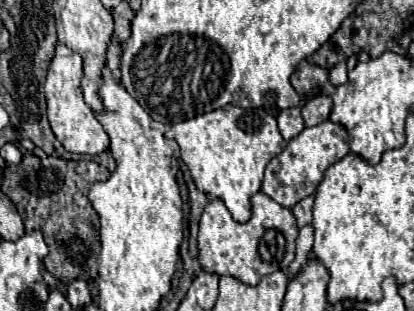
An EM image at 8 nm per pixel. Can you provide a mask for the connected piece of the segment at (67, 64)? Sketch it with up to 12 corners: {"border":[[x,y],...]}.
{"border":[[58,43],[44,93],[70,153],[98,155],[108,133],[82,99],[82,57]]}

